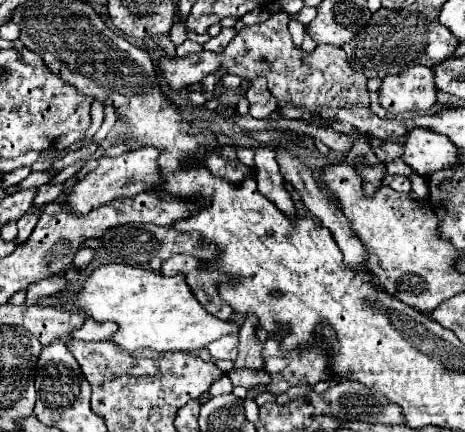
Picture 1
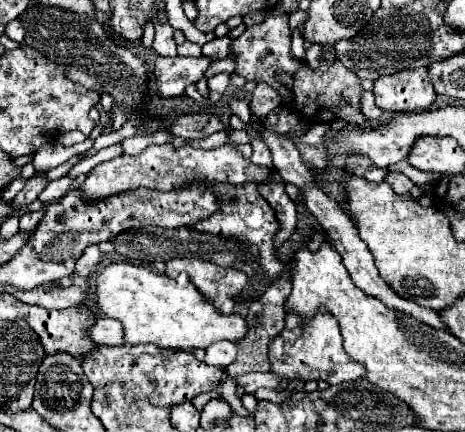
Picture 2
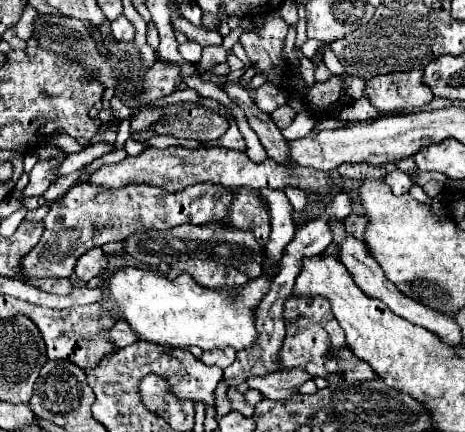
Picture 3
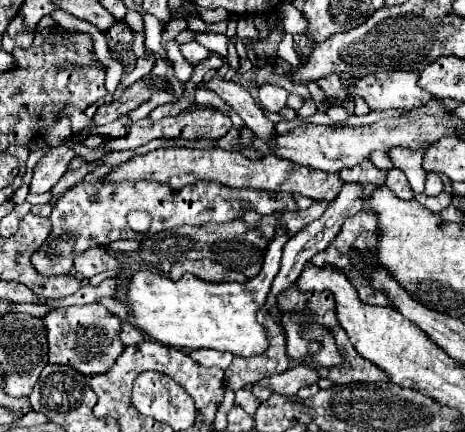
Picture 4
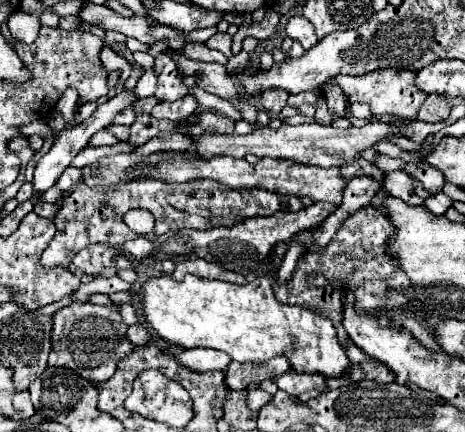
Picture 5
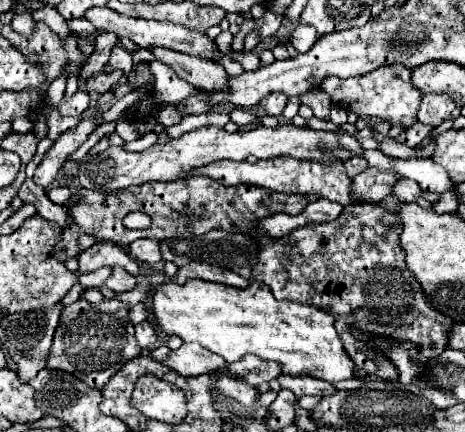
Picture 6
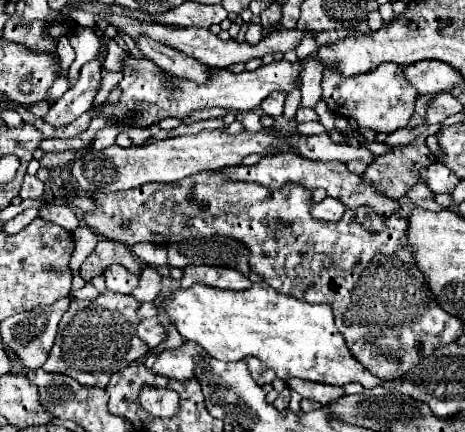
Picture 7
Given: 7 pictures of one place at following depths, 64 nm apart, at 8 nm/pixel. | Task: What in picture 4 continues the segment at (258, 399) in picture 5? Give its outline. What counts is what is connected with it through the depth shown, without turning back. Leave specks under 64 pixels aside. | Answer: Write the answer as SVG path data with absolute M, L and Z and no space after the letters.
M242 388L242 390L238 390L238 392L236 392L236 404L240 404L248 414L252 414L252 416L254 416L256 408L260 406L260 400L252 394L252 390Z

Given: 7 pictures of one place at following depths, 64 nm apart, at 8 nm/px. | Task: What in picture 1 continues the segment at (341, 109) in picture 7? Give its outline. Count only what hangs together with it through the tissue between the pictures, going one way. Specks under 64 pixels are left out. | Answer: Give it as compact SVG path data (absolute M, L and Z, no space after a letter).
M410 66L402 74L382 78L380 106L392 114L430 110L436 102L432 68Z

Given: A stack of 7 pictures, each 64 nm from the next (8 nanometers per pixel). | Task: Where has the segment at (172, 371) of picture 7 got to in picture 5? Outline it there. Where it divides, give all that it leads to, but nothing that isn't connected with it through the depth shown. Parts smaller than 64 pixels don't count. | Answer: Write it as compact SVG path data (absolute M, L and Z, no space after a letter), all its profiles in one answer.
M186 348L176 354L176 362L184 364L192 372L210 372L210 370L226 370L230 358L224 352L216 352L212 348Z

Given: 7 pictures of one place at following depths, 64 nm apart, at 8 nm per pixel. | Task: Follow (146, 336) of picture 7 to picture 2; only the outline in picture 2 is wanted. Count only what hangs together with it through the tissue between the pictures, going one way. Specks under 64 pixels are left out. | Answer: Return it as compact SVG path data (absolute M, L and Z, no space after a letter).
M98 318L96 324L90 328L90 336L96 344L104 344L104 346L122 346L124 344L122 324L112 318Z

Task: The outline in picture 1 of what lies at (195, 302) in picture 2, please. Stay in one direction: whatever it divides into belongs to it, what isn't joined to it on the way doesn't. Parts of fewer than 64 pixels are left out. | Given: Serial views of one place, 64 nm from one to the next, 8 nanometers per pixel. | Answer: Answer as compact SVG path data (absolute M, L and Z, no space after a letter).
M100 266L88 276L84 288L74 294L74 308L100 322L116 322L118 332L112 342L130 352L142 346L150 346L158 352L180 350L198 354L198 350L206 348L220 336L240 332L240 324L236 320L218 320L214 314L208 314L208 310L202 308L202 304L188 288L182 274L168 278L160 272L140 266Z

